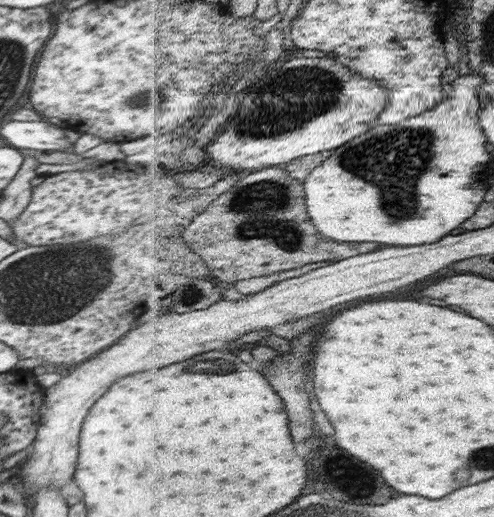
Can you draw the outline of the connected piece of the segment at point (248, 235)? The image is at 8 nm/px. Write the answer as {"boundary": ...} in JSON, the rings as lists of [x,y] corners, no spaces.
{"boundary":[[[278,167],[245,173],[235,186],[232,186],[183,230],[182,241],[187,242],[206,261],[211,267],[212,275],[223,281],[223,284],[233,285],[239,280],[271,276],[283,270],[293,270],[293,268],[301,268],[301,266],[323,262],[323,260],[344,261],[378,249],[377,246],[361,246],[361,250],[357,250],[353,242],[337,242],[334,238],[319,232],[319,228],[313,224],[311,214],[309,214],[305,184],[295,178],[288,169]]]}

